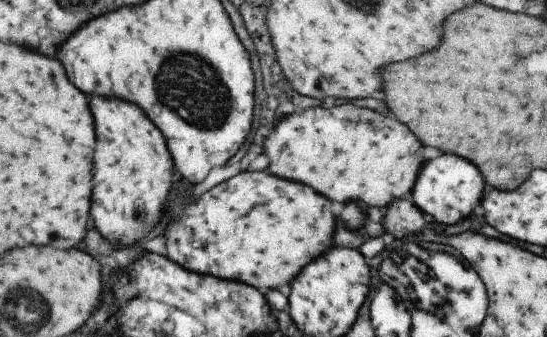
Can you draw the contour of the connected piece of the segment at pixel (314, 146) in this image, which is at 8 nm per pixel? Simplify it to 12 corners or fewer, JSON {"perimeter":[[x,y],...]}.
{"perimeter":[[356,105],[310,107],[262,143],[268,171],[388,207],[416,137]]}

